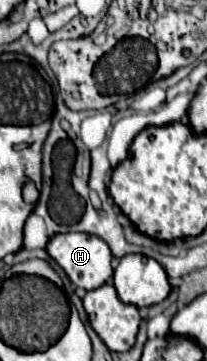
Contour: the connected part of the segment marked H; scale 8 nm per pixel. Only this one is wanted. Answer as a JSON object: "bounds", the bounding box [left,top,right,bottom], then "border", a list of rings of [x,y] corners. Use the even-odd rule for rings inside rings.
{"bounds":[47,233,113,289],"border":[[[59,233],[53,235],[47,243],[47,253],[53,261],[57,261],[57,265],[65,271],[65,275],[69,277],[69,281],[81,289],[97,289],[105,283],[111,281],[113,277],[113,267],[111,267],[111,249],[109,245],[89,233]]]}

